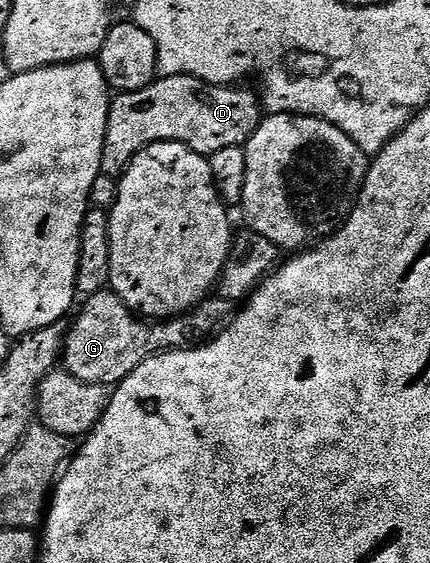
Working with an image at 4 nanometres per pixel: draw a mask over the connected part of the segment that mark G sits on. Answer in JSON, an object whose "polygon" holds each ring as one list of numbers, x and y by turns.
{"polygon":[[106,289,88,296,85,303,76,312,77,320,68,324,65,341,63,344,63,367,69,374,79,381,99,385,106,389,112,388,118,383,128,380,129,374,143,361,147,361,153,355,159,355,163,351,188,351,191,347,199,347,202,343,209,342,228,324,234,314,232,307,225,299,210,297,201,300,196,307,184,311,182,315,175,315,171,319,160,321,146,321,142,316,132,311,112,289]]}

